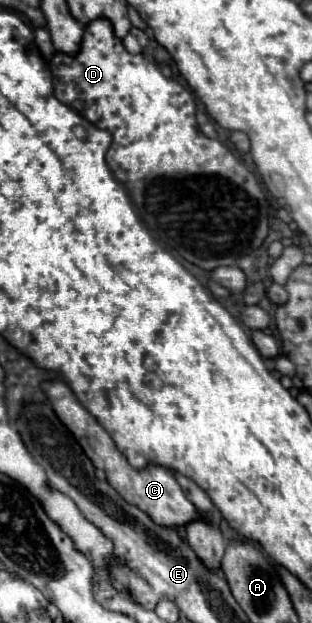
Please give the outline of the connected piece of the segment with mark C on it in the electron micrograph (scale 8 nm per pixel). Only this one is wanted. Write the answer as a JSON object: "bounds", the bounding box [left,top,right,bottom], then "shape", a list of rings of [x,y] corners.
{"bounds":[43,381,201,527],"shape":[[[61,381],[43,383],[43,391],[47,393],[47,397],[49,397],[49,401],[51,401],[57,417],[69,427],[69,431],[75,435],[75,439],[83,447],[85,455],[93,461],[93,465],[97,469],[103,469],[107,473],[109,485],[127,503],[133,503],[135,507],[141,507],[141,511],[145,511],[155,523],[161,523],[163,527],[181,527],[181,525],[191,523],[193,519],[201,519],[201,513],[185,497],[185,493],[181,491],[181,487],[175,481],[173,473],[169,469],[157,467],[157,465],[149,465],[149,467],[145,467],[141,471],[133,469],[127,463],[127,459],[119,453],[119,449],[115,447],[115,443],[109,437],[109,433],[97,423],[97,419],[93,419],[93,415],[89,415],[89,411],[85,411],[85,407],[81,407],[81,403],[77,401],[77,397],[73,395],[73,391],[65,383],[61,383]]]}

